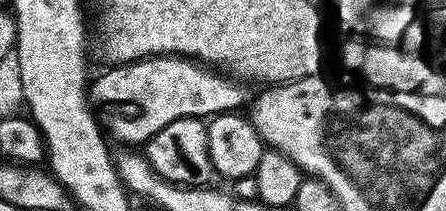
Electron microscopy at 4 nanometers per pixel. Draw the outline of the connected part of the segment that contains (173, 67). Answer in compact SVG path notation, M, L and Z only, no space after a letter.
M149 56L147 60L136 60L133 64L118 64L107 69L109 72L104 72L100 77L93 79L90 84L90 100L98 109L98 119L105 129L110 133L113 141L121 140L124 146L140 146L147 142L154 134L158 134L158 130L162 130L162 126L170 126L170 122L174 122L178 118L186 118L187 116L198 116L201 118L211 118L215 115L220 115L223 112L237 111L242 108L242 104L247 103L245 90L238 86L235 79L225 76L223 73L205 66L203 63L197 62L191 58L182 56Z

